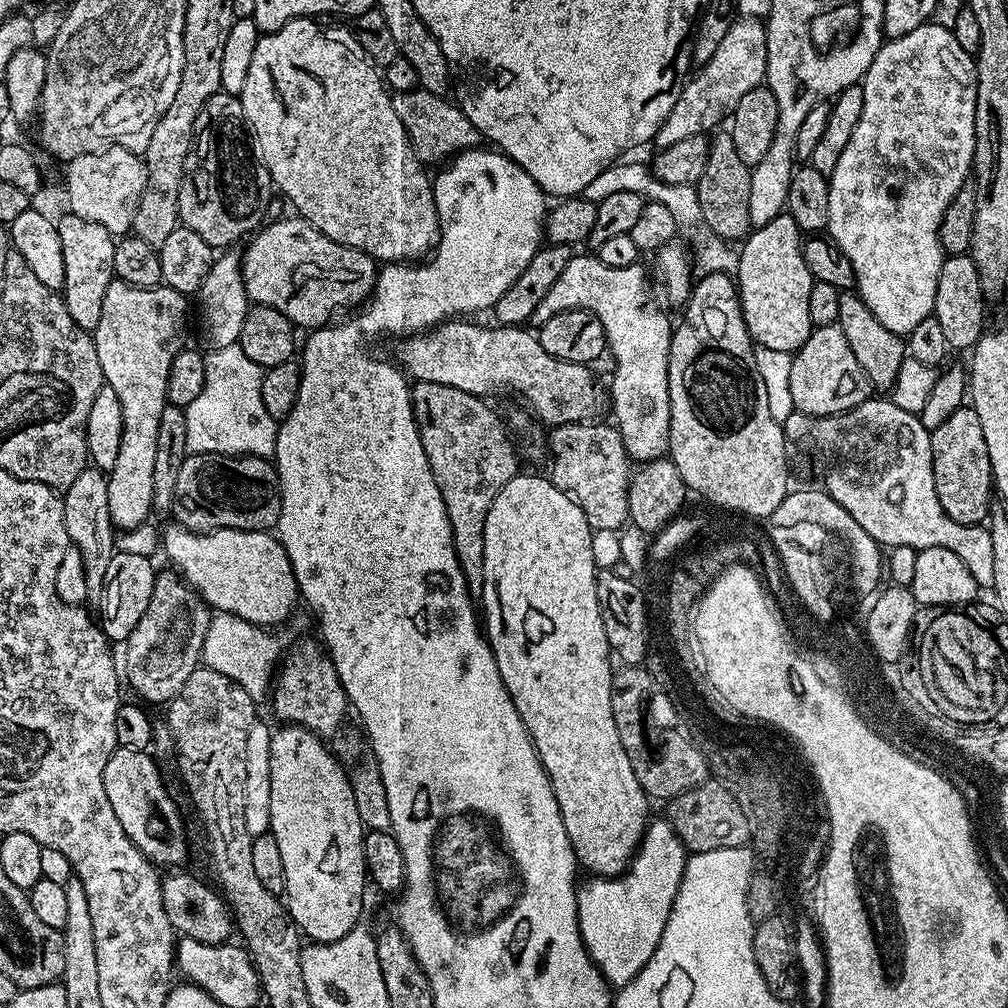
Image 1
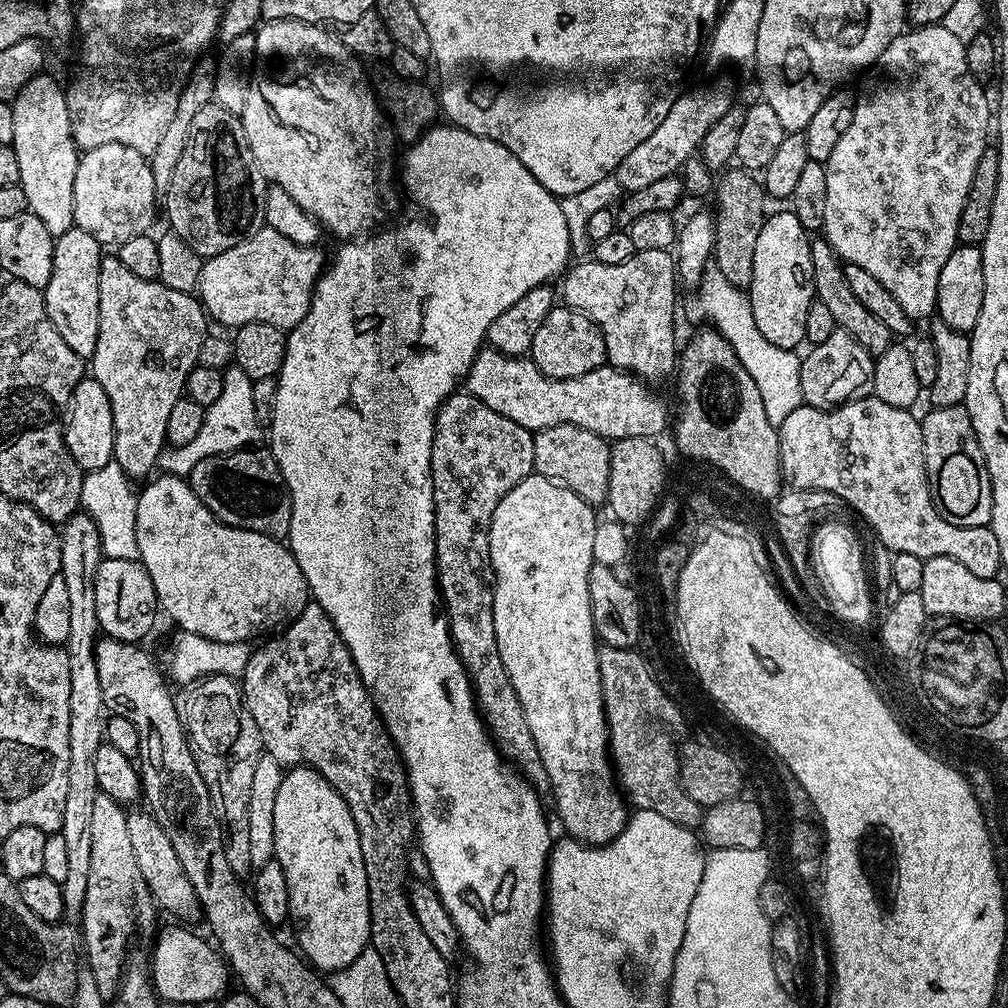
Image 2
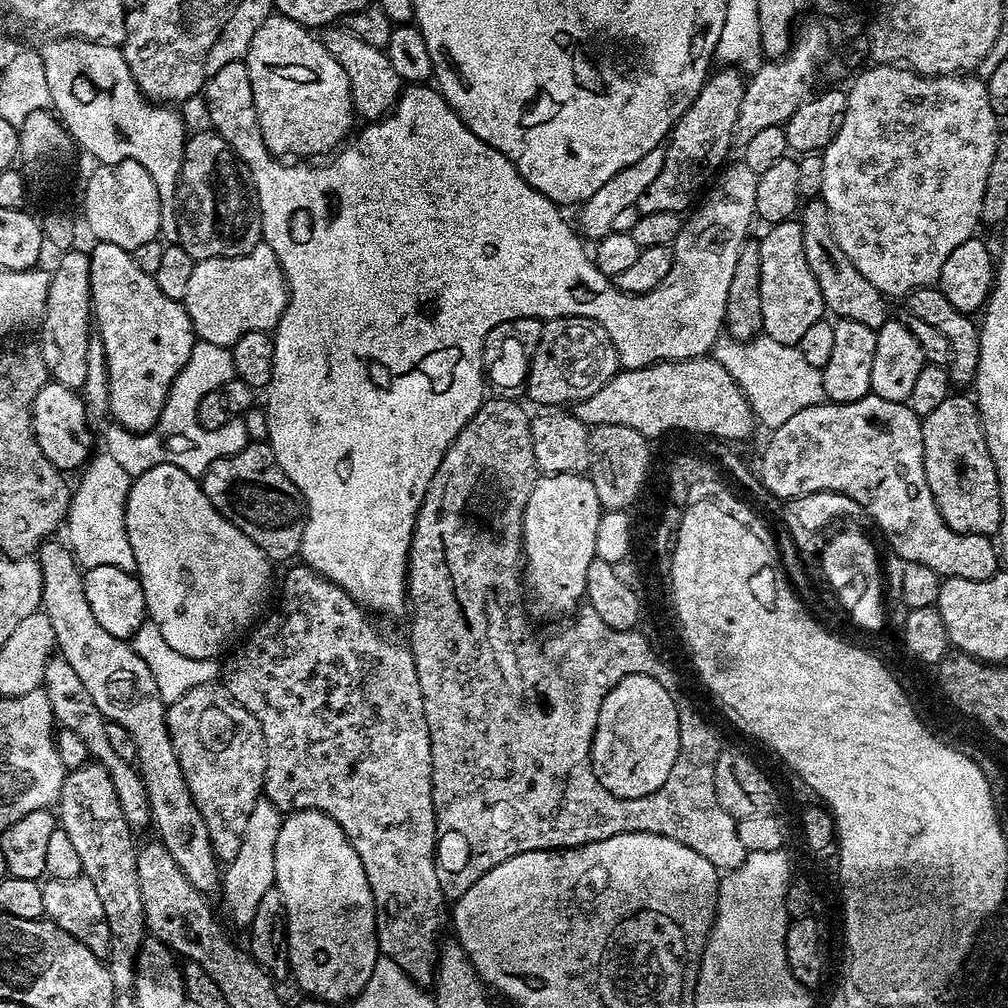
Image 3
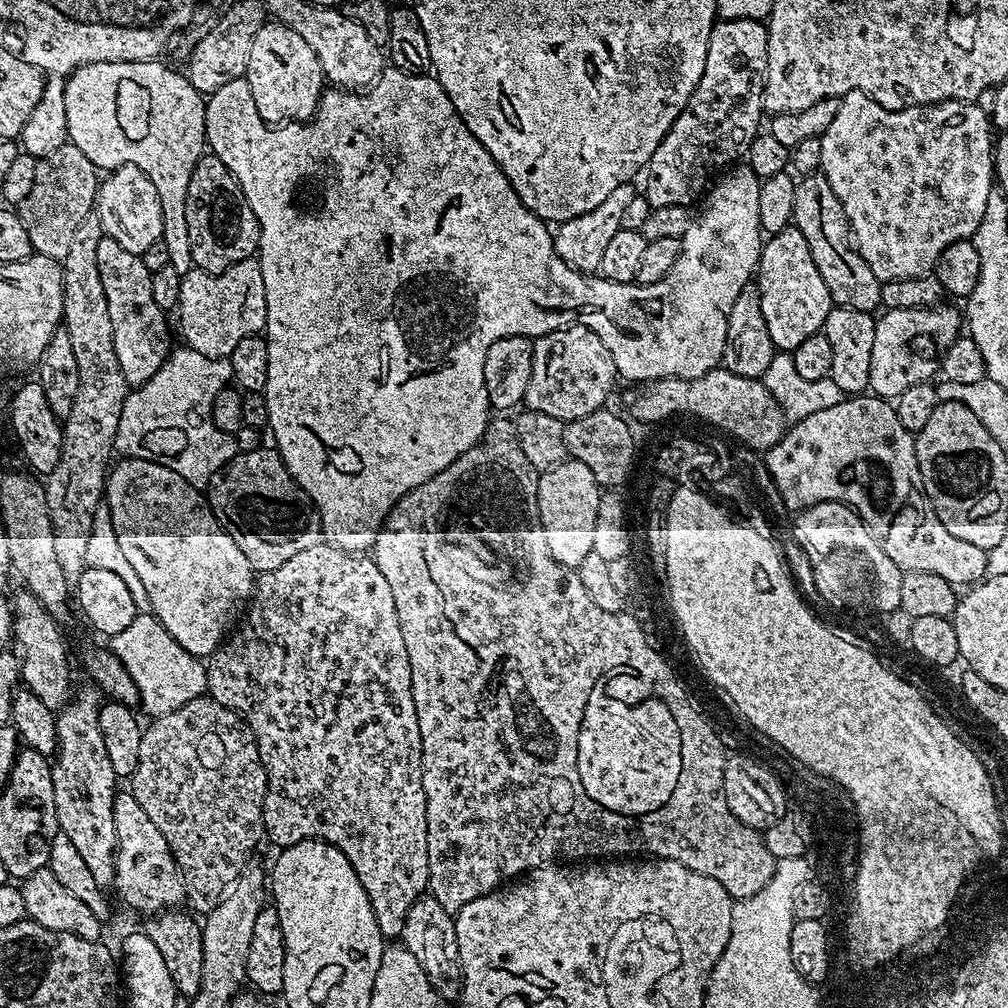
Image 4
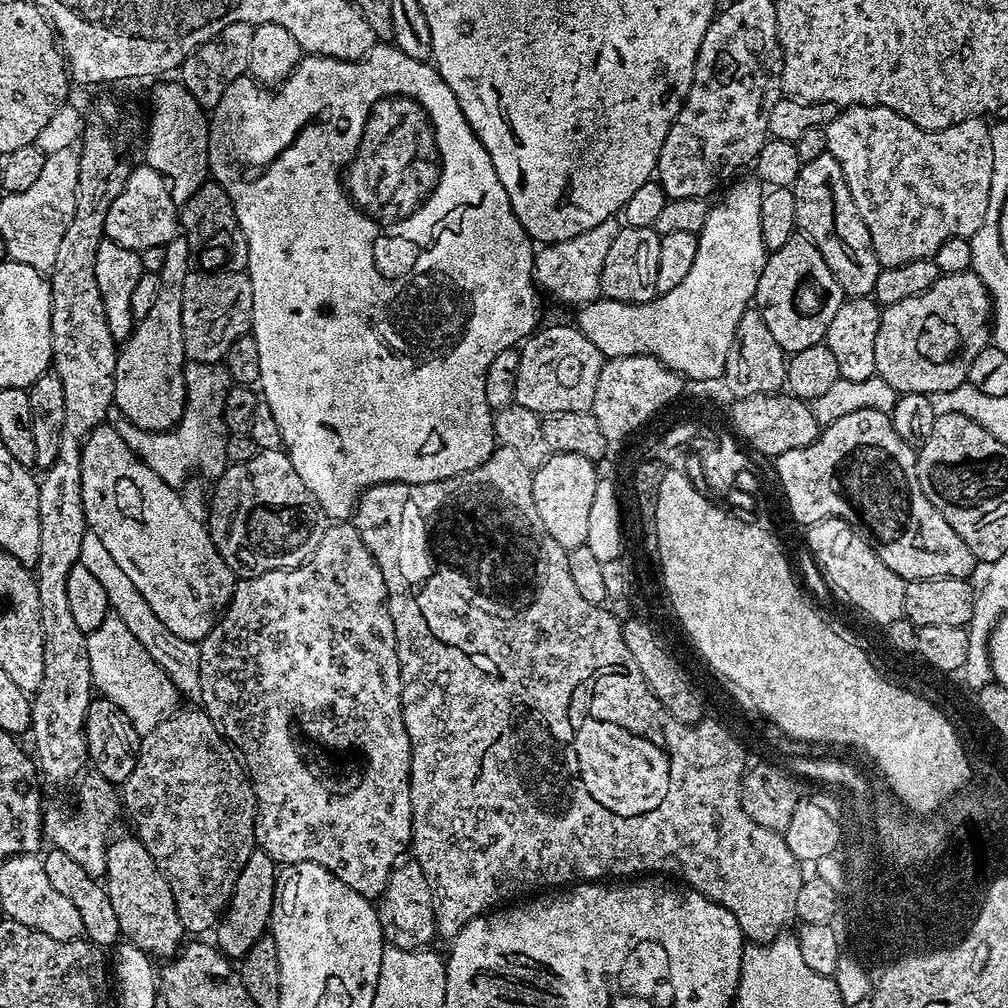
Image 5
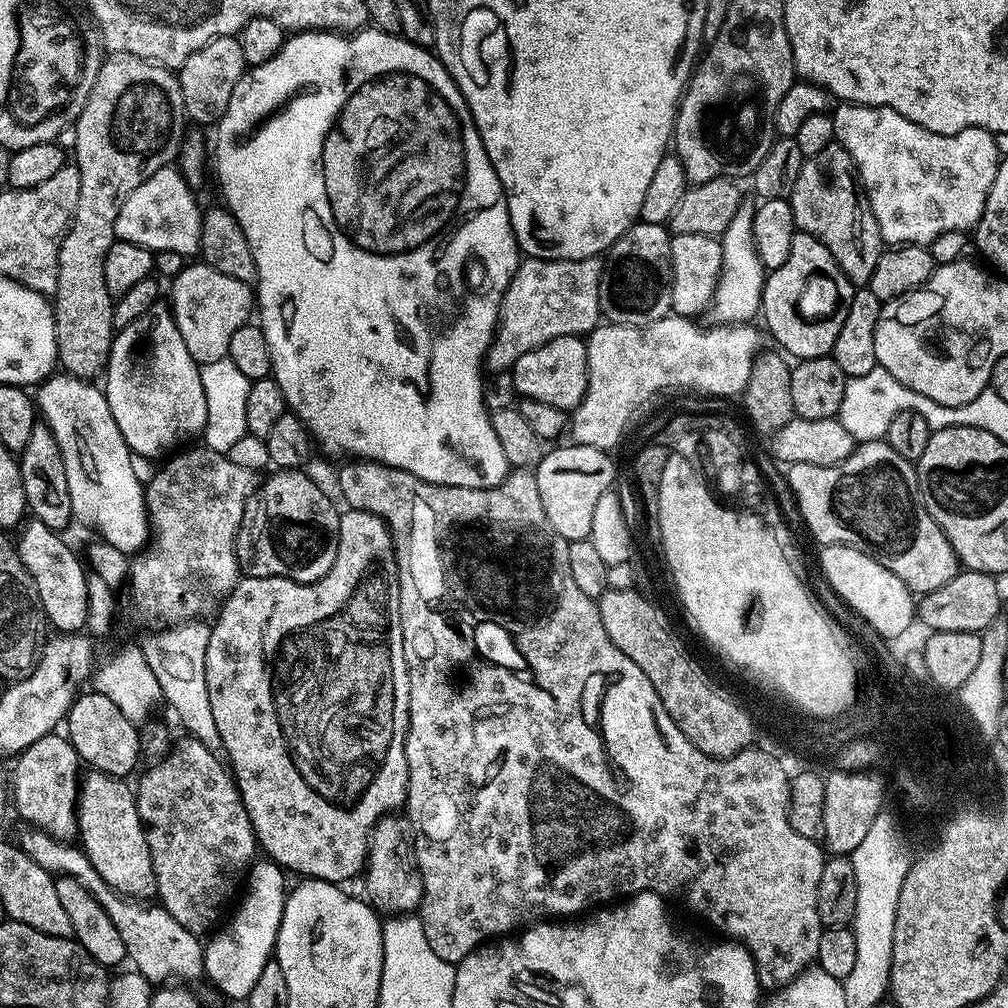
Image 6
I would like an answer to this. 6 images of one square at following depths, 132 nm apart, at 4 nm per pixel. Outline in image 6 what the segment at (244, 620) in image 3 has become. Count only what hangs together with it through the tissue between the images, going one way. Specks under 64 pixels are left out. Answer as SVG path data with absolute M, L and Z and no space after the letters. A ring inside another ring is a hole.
M53 374L35 389L34 403L43 423L58 438L58 450L62 450L62 462L66 462L66 482L70 486L70 504L73 517L84 522L99 539L126 554L135 554L145 547L150 540L148 508L144 504L145 485L134 476L131 458L134 455L110 414L103 391L95 383L79 376Z

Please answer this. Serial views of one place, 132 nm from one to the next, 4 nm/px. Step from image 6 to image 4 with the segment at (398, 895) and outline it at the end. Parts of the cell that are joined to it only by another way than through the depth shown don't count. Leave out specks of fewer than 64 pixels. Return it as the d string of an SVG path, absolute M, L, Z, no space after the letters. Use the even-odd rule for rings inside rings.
M425 894L410 906L406 914L406 922L402 926L399 939L414 958L422 966L428 981L434 986L439 996L445 1001L452 1002L460 994L460 955L458 954L458 934L453 913L442 910L442 906L430 894Z

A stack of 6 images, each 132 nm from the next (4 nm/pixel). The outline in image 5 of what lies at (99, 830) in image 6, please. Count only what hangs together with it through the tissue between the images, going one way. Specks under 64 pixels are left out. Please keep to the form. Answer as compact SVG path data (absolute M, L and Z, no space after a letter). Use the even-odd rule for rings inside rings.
M138 838L131 839L111 841L108 844L108 856L104 859L102 872L108 875L106 887L110 907L118 918L120 935L127 943L138 946L149 957L171 958L185 943L186 933L182 918L178 918L170 882L166 882L144 843Z

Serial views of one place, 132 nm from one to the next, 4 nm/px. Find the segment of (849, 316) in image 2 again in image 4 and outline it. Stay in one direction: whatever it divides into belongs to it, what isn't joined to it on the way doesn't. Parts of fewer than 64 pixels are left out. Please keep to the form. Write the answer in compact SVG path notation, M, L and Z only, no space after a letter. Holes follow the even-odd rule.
M804 174L796 180L792 224L802 230L806 242L810 242L810 252L814 254L818 272L822 274L822 280L832 294L833 305L875 313L881 307L882 281L876 277L874 270L870 270L870 266L856 249L846 210L838 200L838 194L834 194L830 182L822 174Z

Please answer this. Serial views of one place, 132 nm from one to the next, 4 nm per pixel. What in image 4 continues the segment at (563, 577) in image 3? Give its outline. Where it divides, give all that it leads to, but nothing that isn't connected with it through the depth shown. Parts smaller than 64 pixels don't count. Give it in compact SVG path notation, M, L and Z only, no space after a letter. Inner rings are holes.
M571 458L539 473L539 478L536 501L542 530L546 530L546 546L559 564L579 569L582 558L596 546L596 519L602 502L600 483L594 478L590 466Z

